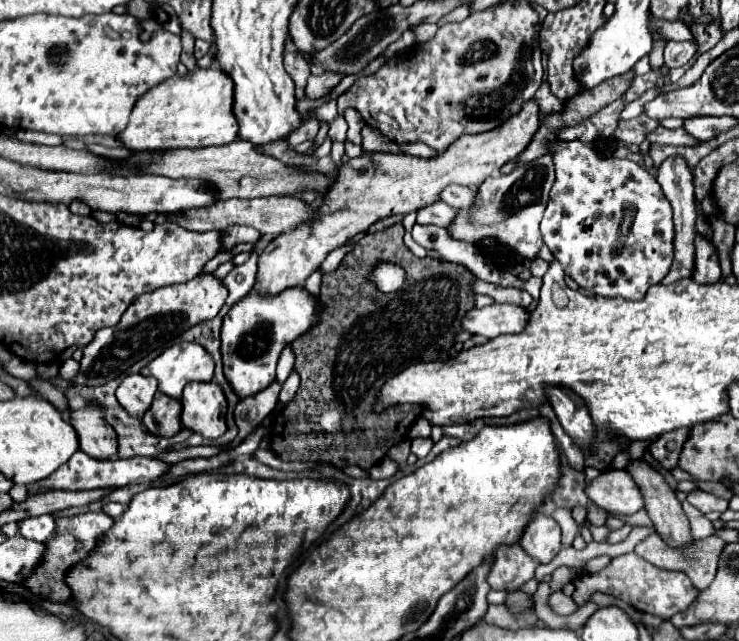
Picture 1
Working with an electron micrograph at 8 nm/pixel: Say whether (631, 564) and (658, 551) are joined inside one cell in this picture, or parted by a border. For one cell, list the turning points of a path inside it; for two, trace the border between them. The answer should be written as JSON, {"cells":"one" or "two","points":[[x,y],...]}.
{"cells":"two","points":[[634,552],[639,557],[645,559],[645,561],[661,569],[685,573],[693,582],[693,585],[702,592]]}

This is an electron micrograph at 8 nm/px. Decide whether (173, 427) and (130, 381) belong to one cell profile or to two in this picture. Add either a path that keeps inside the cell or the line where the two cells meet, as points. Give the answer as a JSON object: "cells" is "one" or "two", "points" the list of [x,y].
{"cells":"two","points":[[141,418],[145,414],[145,411],[148,411],[151,408],[155,393],[158,390]]}

